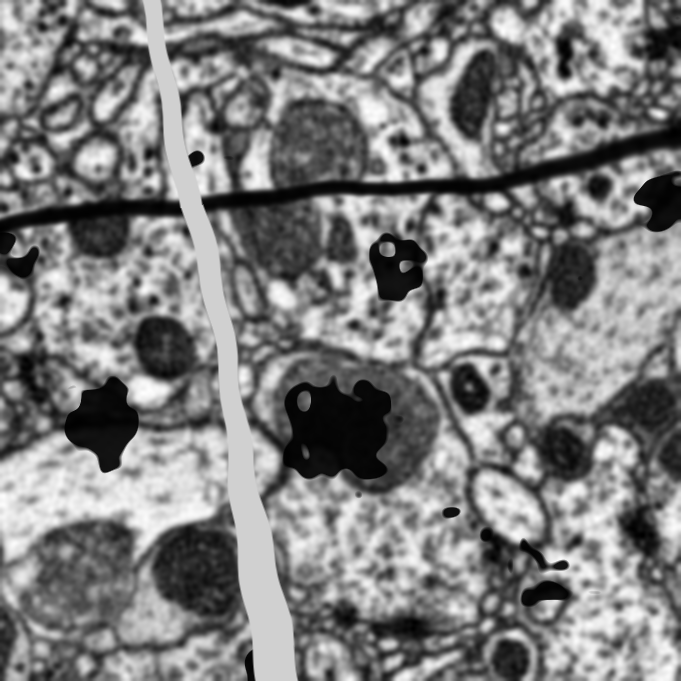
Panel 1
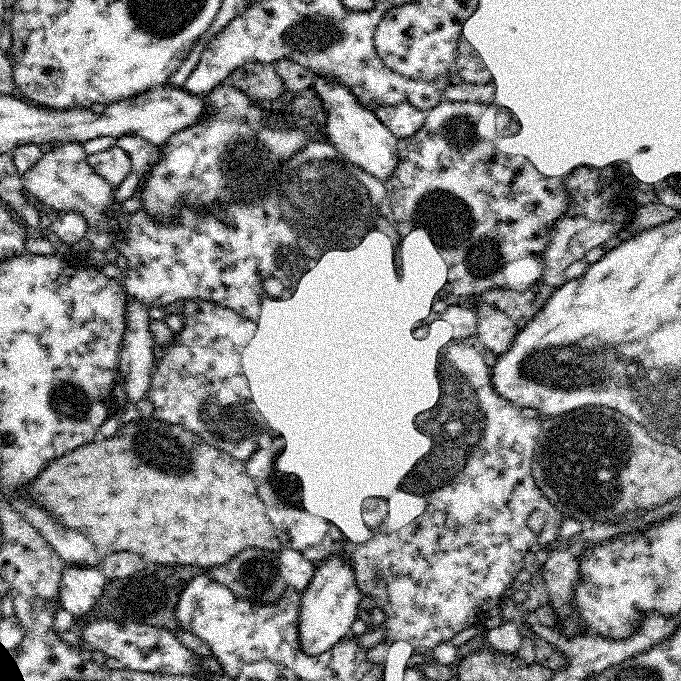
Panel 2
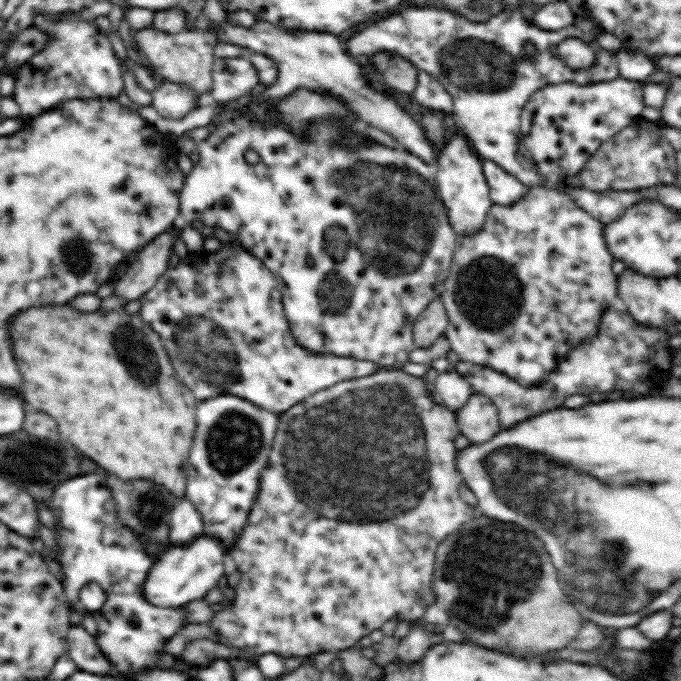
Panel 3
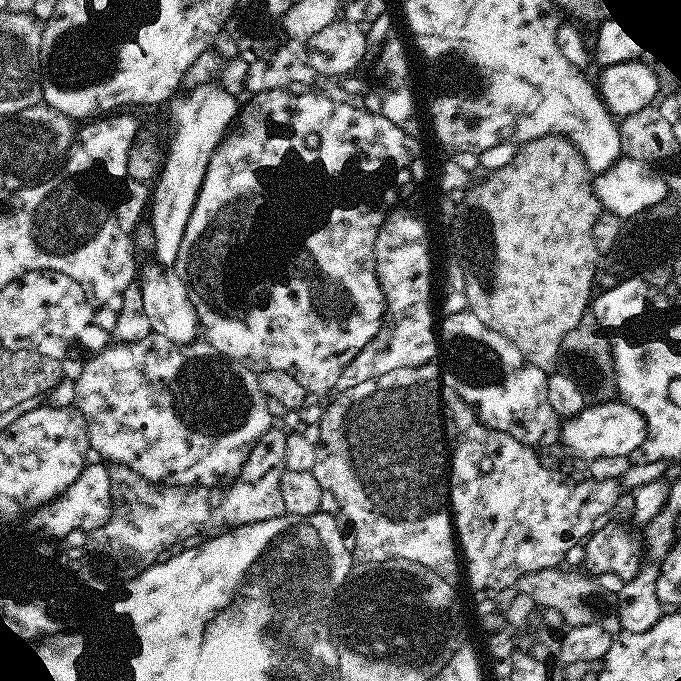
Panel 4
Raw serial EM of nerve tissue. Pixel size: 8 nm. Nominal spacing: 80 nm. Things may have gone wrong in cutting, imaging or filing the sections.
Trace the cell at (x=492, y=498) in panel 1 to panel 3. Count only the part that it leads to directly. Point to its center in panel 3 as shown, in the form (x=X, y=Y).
(x=185, y=574)

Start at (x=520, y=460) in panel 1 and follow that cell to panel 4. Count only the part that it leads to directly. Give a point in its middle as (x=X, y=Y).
(x=566, y=401)

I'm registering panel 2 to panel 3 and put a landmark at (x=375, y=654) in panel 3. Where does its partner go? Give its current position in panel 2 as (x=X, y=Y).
(x=529, y=593)

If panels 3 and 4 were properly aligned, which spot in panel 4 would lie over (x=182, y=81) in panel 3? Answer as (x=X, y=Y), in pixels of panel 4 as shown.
(x=324, y=36)

